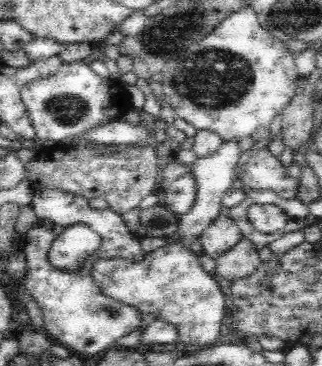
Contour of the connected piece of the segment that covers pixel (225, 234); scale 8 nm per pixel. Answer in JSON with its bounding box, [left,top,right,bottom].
[200,217,242,260]

